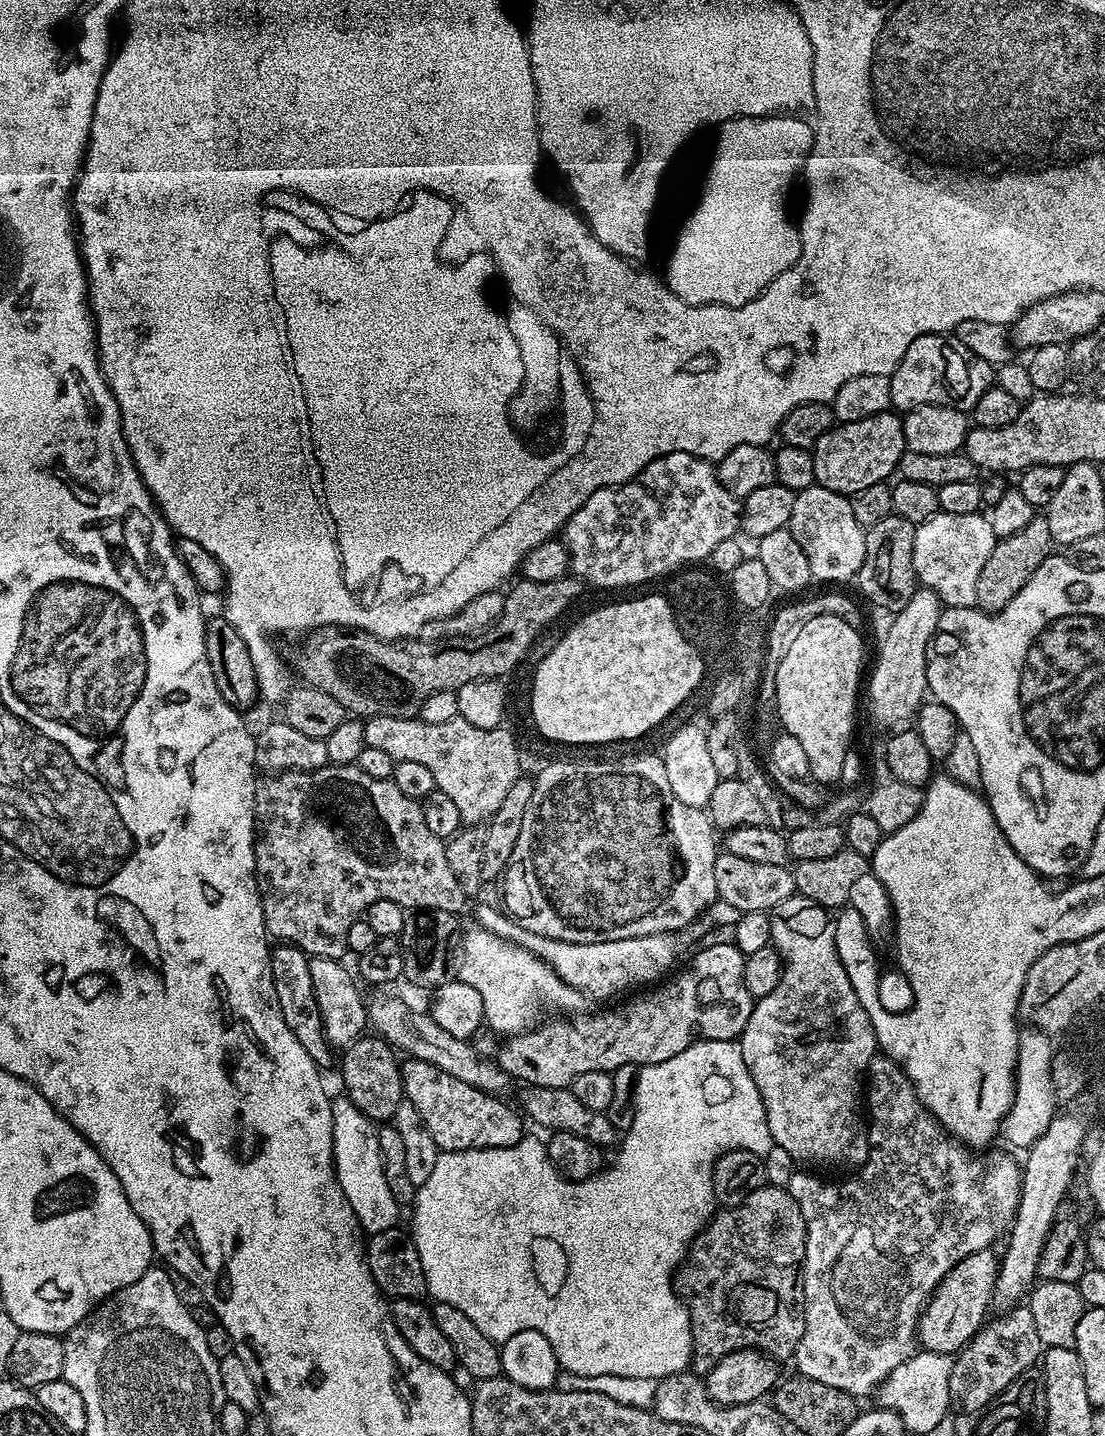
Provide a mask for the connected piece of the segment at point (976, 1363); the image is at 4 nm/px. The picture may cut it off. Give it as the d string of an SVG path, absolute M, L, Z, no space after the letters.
M1017 1306L1003 1314L989 1319L977 1332L969 1344L955 1353L950 1370L950 1398L953 1409L961 1408L964 1412L983 1413L1010 1385L1017 1383L1027 1368L1037 1367L1042 1356L1042 1345L1038 1338L1038 1329L1034 1327L1034 1314L1026 1306Z

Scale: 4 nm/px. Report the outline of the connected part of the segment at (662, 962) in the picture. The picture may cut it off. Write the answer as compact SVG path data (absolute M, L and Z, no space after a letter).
M480 904L476 908L475 923L486 931L508 940L510 943L524 947L526 950L539 956L549 964L561 978L572 987L585 993L588 998L593 1001L608 1000L611 996L616 996L619 992L624 992L627 988L639 989L641 986L652 986L657 982L663 981L665 977L673 971L672 963L676 960L676 944L672 941L673 937L668 934L658 936L639 936L638 938L626 938L625 940L615 940L614 942L594 942L593 944L571 944L570 942L562 942L561 940L551 940L545 936L534 934L530 930L526 930L522 926L518 926L518 922L513 920L507 912L496 908L492 904Z

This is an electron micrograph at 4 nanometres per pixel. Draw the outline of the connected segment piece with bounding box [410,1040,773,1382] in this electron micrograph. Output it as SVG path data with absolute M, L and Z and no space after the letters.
M700 1040L686 1050L682 1050L682 1054L674 1054L674 1058L666 1058L666 1062L658 1065L658 1072L660 1072L660 1084L656 1080L649 1082L648 1089L644 1092L644 1096L648 1101L644 1105L641 1103L634 1110L634 1122L630 1126L630 1130L623 1133L622 1139L619 1141L618 1149L620 1148L620 1153L617 1154L616 1161L613 1164L611 1161L607 1166L601 1168L599 1172L595 1172L593 1176L585 1180L565 1180L550 1162L548 1149L543 1139L531 1140L531 1138L525 1138L519 1140L514 1146L506 1146L505 1148L471 1148L470 1150L462 1150L461 1152L441 1152L438 1162L434 1162L434 1171L430 1174L430 1178L426 1178L426 1182L417 1187L416 1199L410 1208L410 1211L412 1211L410 1235L414 1246L418 1250L418 1256L421 1258L422 1270L425 1272L425 1282L428 1288L427 1295L435 1303L449 1304L450 1306L454 1306L454 1310L462 1310L462 1314L466 1314L466 1318L470 1318L470 1322L474 1322L474 1326L478 1326L478 1330L482 1330L482 1334L486 1334L486 1338L497 1342L514 1338L514 1334L518 1334L522 1330L538 1330L544 1335L546 1342L550 1342L550 1346L556 1355L557 1365L565 1372L573 1372L575 1376L614 1374L618 1378L650 1378L659 1382L665 1376L673 1376L675 1372L685 1371L691 1365L688 1363L691 1360L693 1363L694 1360L692 1327L690 1326L690 1318L688 1317L688 1308L676 1294L674 1273L681 1267L682 1261L687 1257L688 1250L692 1247L692 1242L695 1240L696 1235L702 1231L704 1225L712 1219L714 1213L717 1211L716 1195L712 1189L712 1171L716 1165L716 1159L724 1152L738 1150L739 1148L750 1150L763 1158L772 1149L773 1142L772 1135L770 1134L770 1126L766 1122L766 1110L760 1097L760 1091L758 1090L758 1086L754 1086L754 1078L750 1078L750 1070L746 1070L746 1062L742 1058L742 1050L736 1040Z

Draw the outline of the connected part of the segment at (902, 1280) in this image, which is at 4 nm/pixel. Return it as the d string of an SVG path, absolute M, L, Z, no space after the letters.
M877 1054L868 1064L866 1073L866 1116L870 1123L868 1130L868 1160L861 1164L858 1171L849 1180L840 1180L835 1184L832 1180L823 1180L820 1176L811 1176L808 1170L798 1170L790 1178L786 1191L799 1206L799 1219L804 1224L804 1232L808 1237L804 1240L804 1264L802 1260L802 1287L804 1289L804 1333L796 1347L794 1357L795 1371L799 1375L810 1378L814 1382L826 1382L826 1386L834 1386L834 1390L842 1390L846 1394L863 1398L877 1391L880 1383L890 1375L902 1362L906 1362L918 1351L916 1339L916 1323L920 1321L920 1313L924 1311L928 1300L936 1287L970 1254L983 1248L995 1245L996 1235L1003 1233L1011 1225L1016 1207L1020 1201L1021 1165L1012 1156L1004 1152L996 1152L988 1164L988 1172L979 1160L979 1155L970 1155L969 1149L958 1140L953 1140L948 1131L937 1122L926 1110L926 1106L918 1098L910 1078L895 1064L889 1056Z

